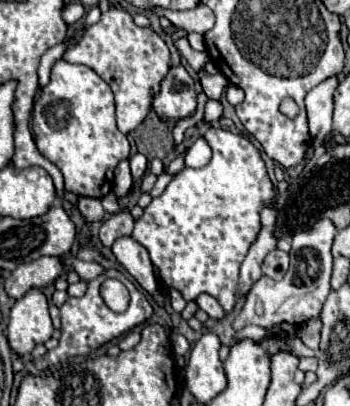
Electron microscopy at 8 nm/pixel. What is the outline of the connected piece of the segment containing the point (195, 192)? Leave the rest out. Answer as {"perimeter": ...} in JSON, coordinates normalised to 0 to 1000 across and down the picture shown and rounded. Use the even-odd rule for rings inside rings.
{"perimeter":[[[600,313],[583,328],[583,342],[606,367],[600,401],[571,416],[520,416],[480,451],[469,475],[434,490],[434,500],[411,515],[411,530],[389,544],[377,589],[417,608],[434,653],[451,663],[451,677],[474,697],[474,707],[514,717],[531,741],[560,741],[566,727],[594,722],[623,736],[646,771],[657,771],[680,736],[674,702],[686,648],[697,643],[714,599],[743,569],[743,510],[789,475],[777,470],[777,451],[760,431],[760,411],[743,392],[737,367],[703,337],[651,318]]]}

